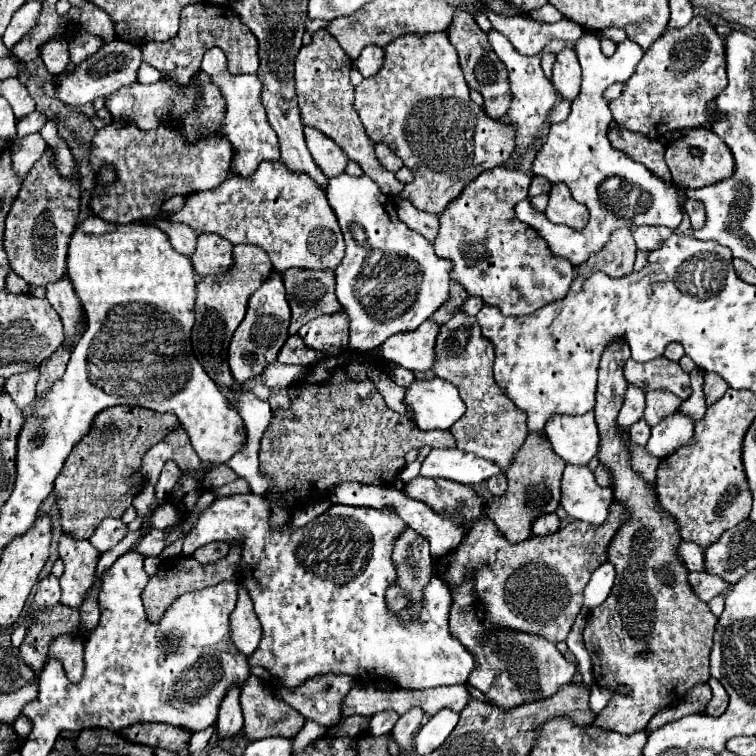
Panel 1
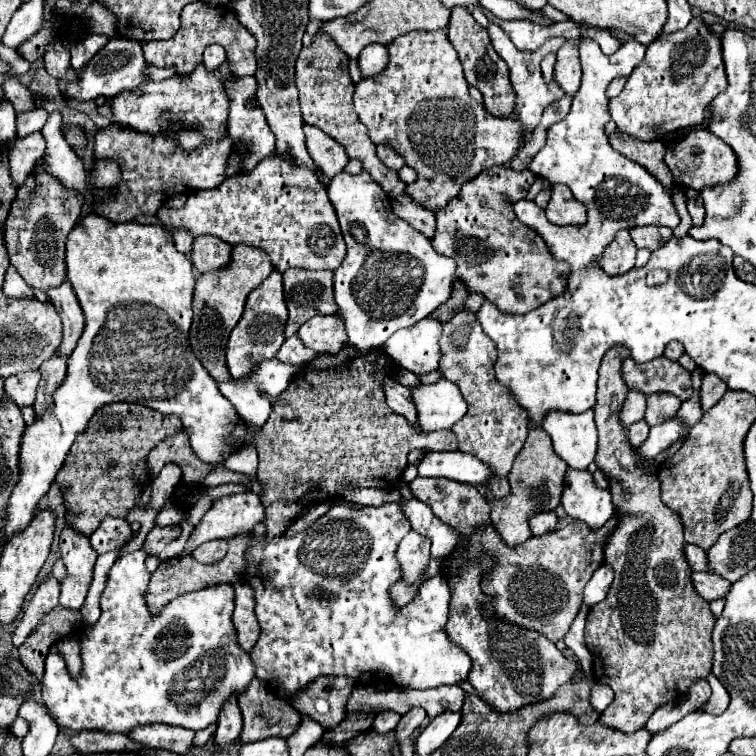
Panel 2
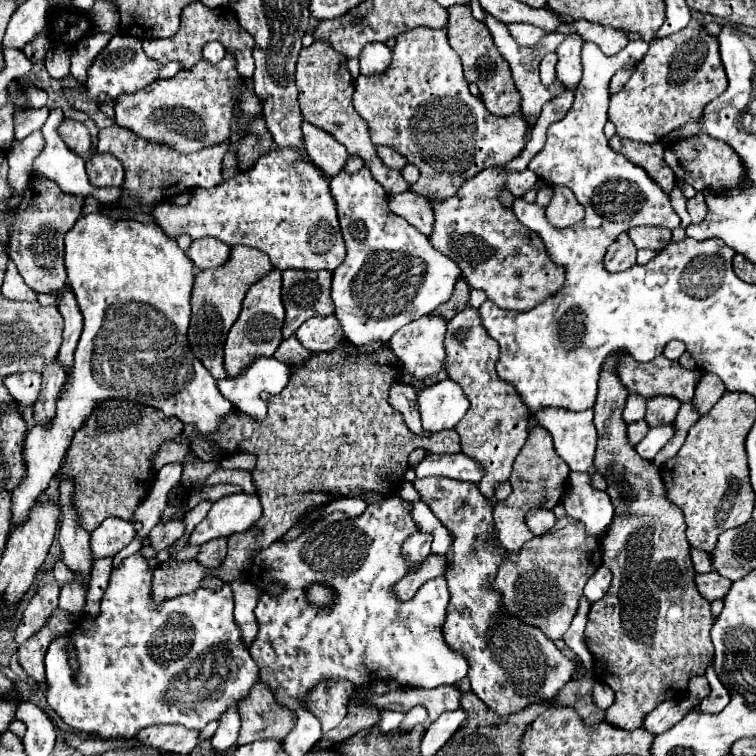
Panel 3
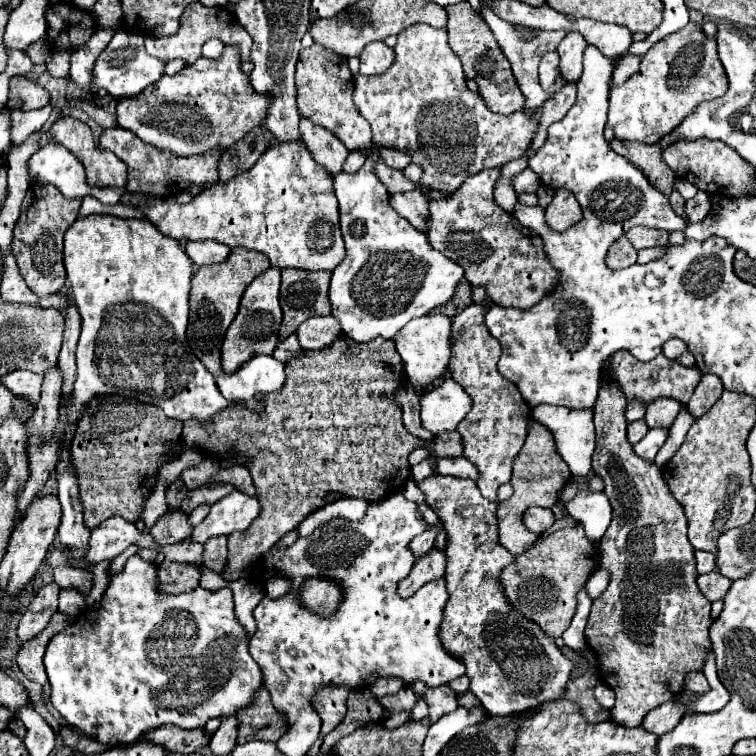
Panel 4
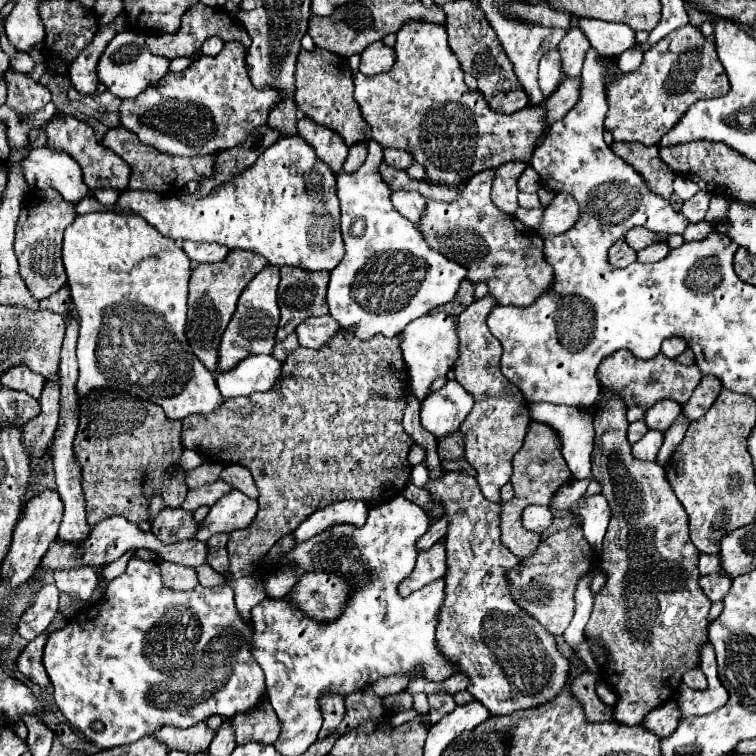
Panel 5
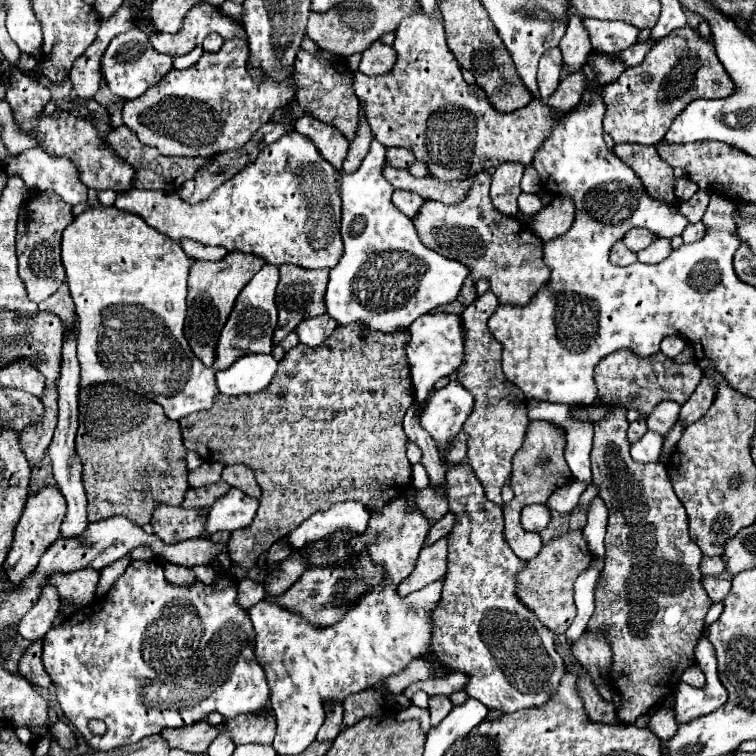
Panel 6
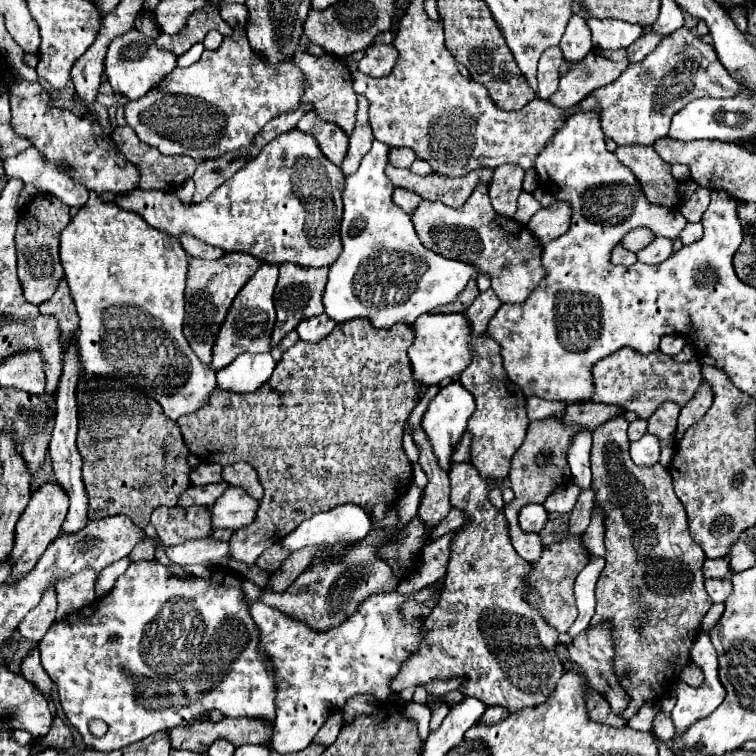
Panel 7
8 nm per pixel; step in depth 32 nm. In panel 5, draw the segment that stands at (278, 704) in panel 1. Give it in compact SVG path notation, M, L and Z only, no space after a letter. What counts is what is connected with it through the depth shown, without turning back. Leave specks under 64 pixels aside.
M264 700L260 708L254 708L246 714L237 714L236 718L232 718L232 730L237 745L248 744L248 742L272 744L280 732L276 712L268 704L268 700Z

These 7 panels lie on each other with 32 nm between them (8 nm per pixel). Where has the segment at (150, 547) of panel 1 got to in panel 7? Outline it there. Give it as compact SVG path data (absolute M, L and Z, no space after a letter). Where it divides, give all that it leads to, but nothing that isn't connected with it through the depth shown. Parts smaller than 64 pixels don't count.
M204 506L192 508L156 508L150 524L156 528L164 546L176 546L186 540L202 540L212 536L212 512Z

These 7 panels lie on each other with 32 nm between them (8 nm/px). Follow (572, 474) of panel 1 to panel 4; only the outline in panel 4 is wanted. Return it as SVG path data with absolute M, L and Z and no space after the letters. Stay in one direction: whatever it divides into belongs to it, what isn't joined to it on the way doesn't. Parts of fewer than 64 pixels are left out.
M582 490L566 506L566 510L572 518L576 518L584 526L584 532L586 532L588 540L598 546L606 528L608 528L608 524L610 524L610 518L612 518L612 508L610 508L610 502L608 502L606 494L604 492Z

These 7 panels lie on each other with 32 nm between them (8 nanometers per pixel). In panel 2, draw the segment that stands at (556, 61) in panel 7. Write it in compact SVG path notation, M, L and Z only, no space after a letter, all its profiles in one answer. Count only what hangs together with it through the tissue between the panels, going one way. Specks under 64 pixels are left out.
M548 54L548 56L542 58L544 82L552 82L554 80L554 64L556 64L556 54Z

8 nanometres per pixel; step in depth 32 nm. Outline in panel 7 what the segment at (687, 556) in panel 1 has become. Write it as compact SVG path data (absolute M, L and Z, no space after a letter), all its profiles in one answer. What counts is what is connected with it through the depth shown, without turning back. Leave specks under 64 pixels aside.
M718 558L718 560L706 560L704 562L704 568L702 568L704 576L706 578L730 578L732 576L732 570L728 568L728 560L726 558Z

